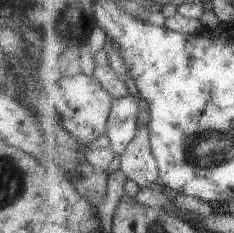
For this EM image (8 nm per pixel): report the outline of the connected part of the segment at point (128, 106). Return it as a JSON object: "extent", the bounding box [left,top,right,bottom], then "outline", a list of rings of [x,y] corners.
{"extent":[108,96,140,155],"outline":[[[134,96],[114,98],[114,106],[110,110],[108,136],[118,154],[122,155],[139,133],[138,116],[140,102]]]}

